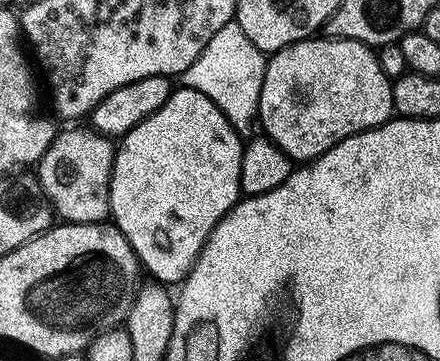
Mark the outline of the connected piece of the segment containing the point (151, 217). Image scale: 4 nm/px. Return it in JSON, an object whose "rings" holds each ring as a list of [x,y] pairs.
{"rings":[[[183,86],[173,87],[170,98],[119,141],[108,195],[110,220],[128,239],[143,271],[147,275],[149,272],[153,281],[165,286],[183,282],[214,226],[218,226],[221,218],[241,199],[244,146],[241,133],[228,121],[226,114],[206,98],[206,94],[198,94],[198,90]]]}

